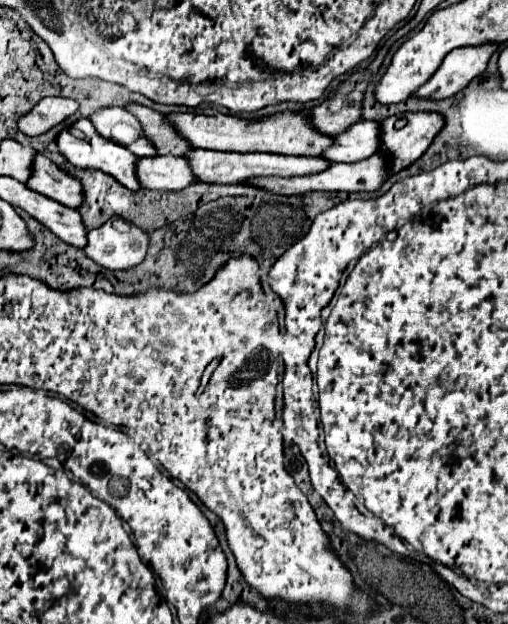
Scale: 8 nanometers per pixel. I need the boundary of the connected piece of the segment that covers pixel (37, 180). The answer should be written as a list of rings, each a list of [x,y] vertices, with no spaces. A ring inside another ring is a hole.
[[[37,153],[33,159],[33,175],[29,175],[29,183],[25,183],[29,189],[55,199],[67,207],[79,207],[83,201],[81,183],[61,171],[53,161],[49,161],[45,155]]]

